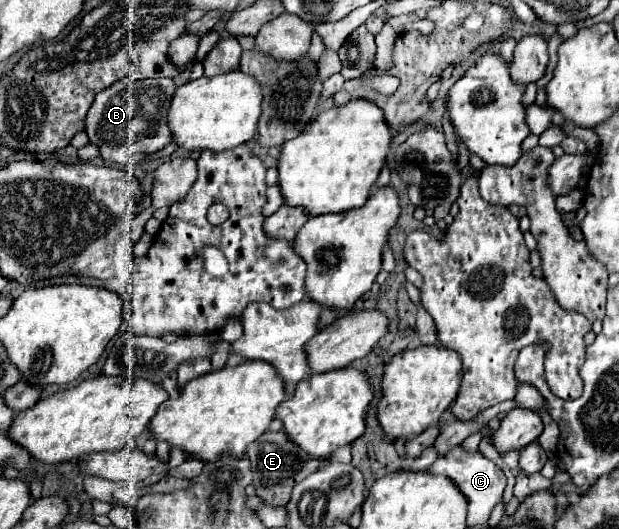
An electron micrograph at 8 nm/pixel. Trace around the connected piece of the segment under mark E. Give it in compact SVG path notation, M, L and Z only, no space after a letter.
M266 431L254 443L248 445L246 455L250 459L250 471L252 471L254 491L262 499L262 503L270 505L270 507L282 507L282 505L286 505L290 501L290 491L292 491L294 483L302 481L310 473L318 471L320 465L322 465L322 461L312 459L296 443L292 443L286 437L284 431L278 431L278 433Z

